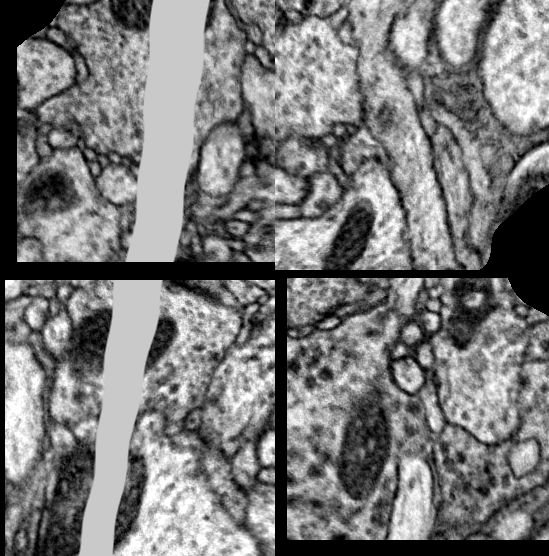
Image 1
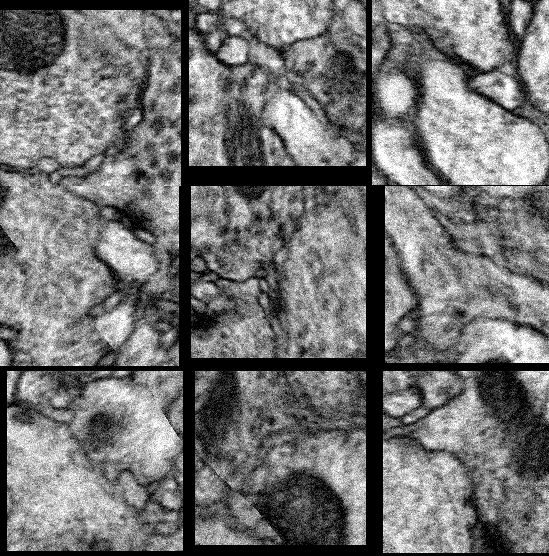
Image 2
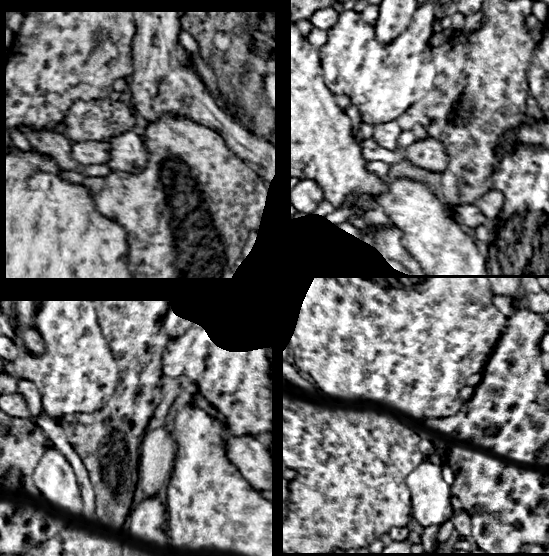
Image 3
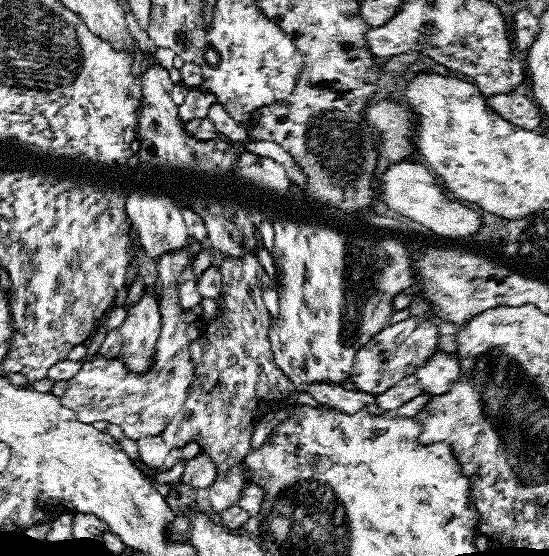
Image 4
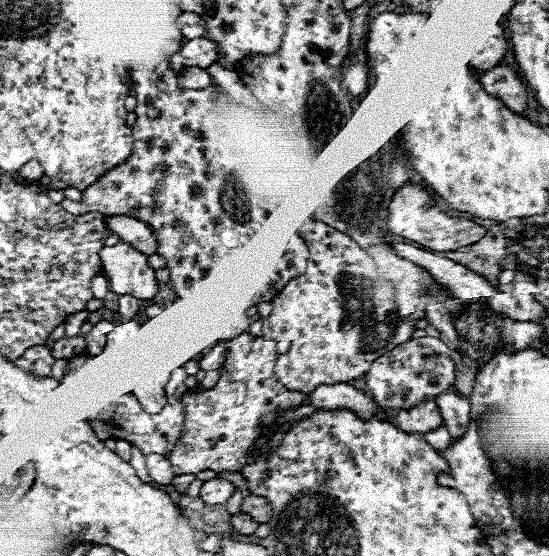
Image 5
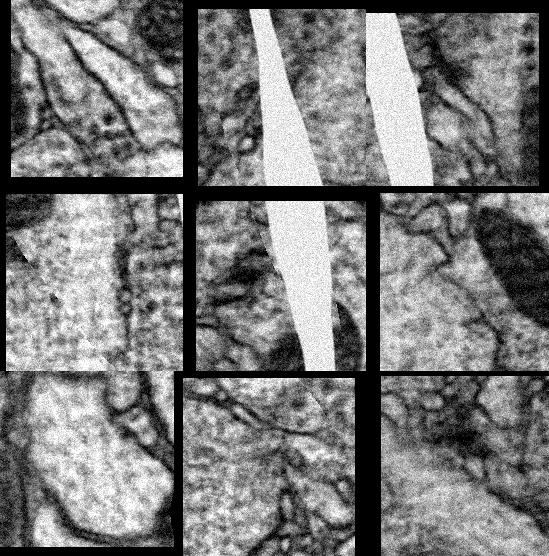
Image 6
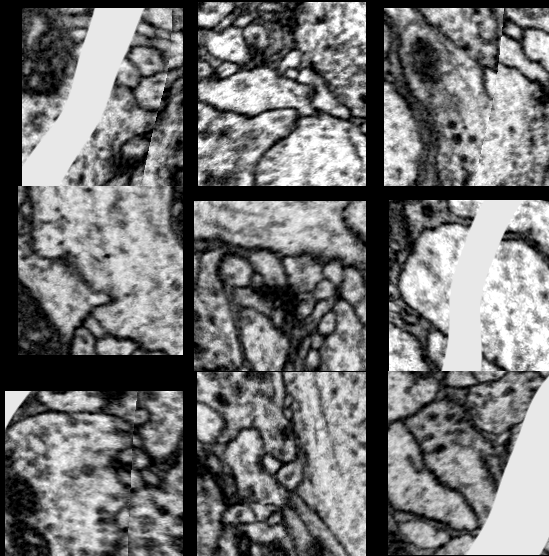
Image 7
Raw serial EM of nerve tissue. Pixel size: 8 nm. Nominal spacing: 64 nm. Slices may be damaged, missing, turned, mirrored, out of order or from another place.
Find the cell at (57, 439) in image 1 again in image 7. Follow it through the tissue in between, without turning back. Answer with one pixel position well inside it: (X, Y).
(149, 60)

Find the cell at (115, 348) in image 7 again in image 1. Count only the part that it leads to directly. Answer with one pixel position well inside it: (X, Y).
(282, 187)

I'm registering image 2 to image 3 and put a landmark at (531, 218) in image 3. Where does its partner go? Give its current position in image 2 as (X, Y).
(295, 477)

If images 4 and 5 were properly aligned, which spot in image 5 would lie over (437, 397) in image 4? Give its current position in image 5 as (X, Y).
(449, 436)

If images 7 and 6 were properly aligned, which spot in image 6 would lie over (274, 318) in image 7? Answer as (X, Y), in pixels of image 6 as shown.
(485, 423)

